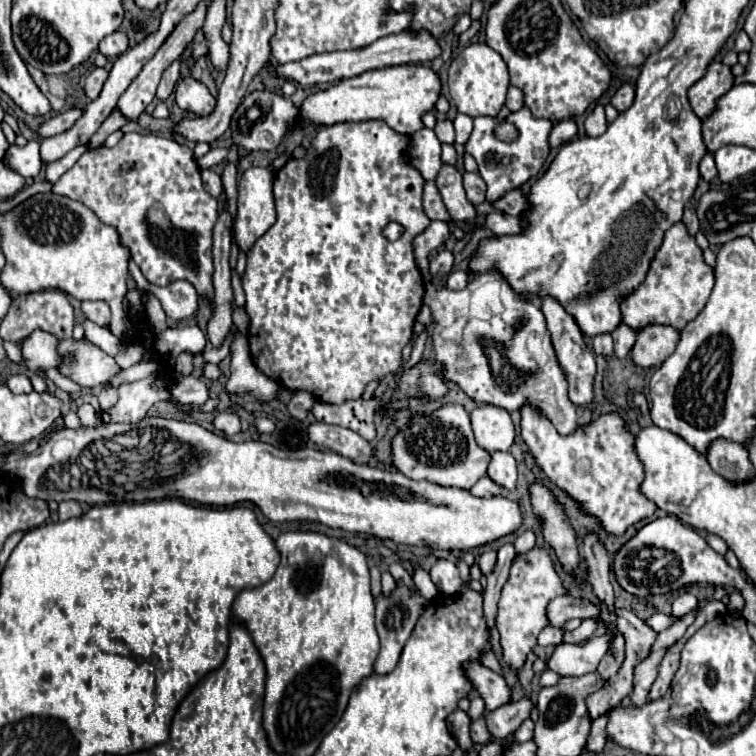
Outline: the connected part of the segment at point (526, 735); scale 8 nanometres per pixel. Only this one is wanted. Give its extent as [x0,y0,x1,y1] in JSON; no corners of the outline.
[514,719,534,741]

